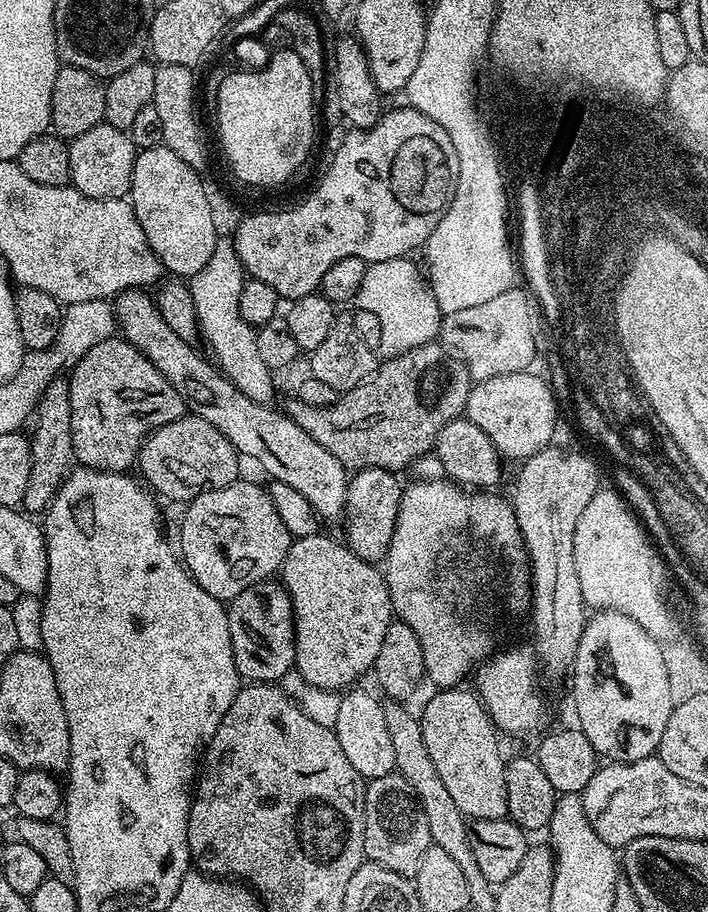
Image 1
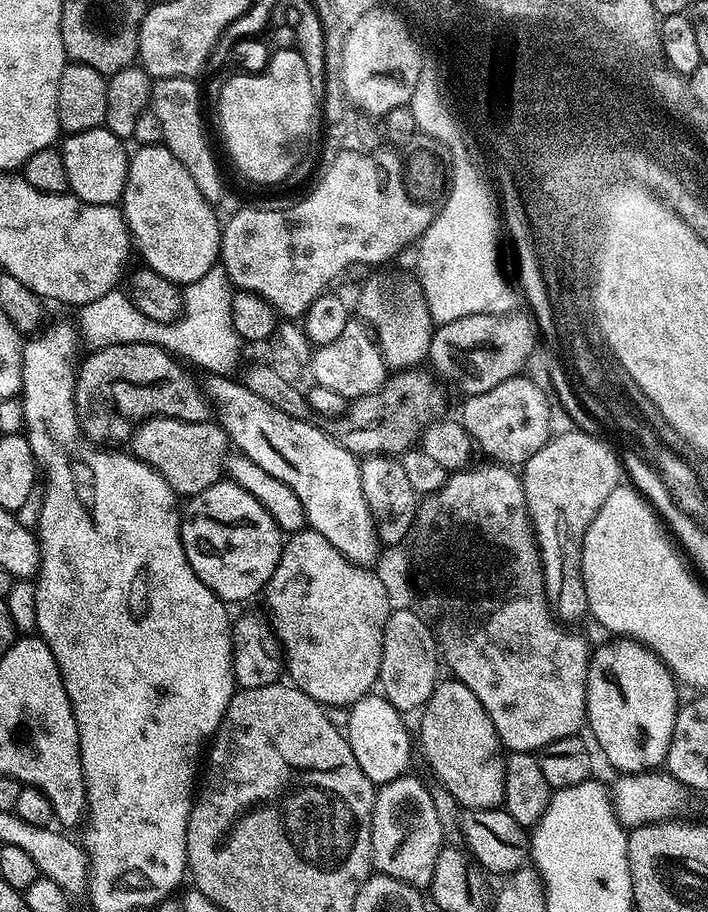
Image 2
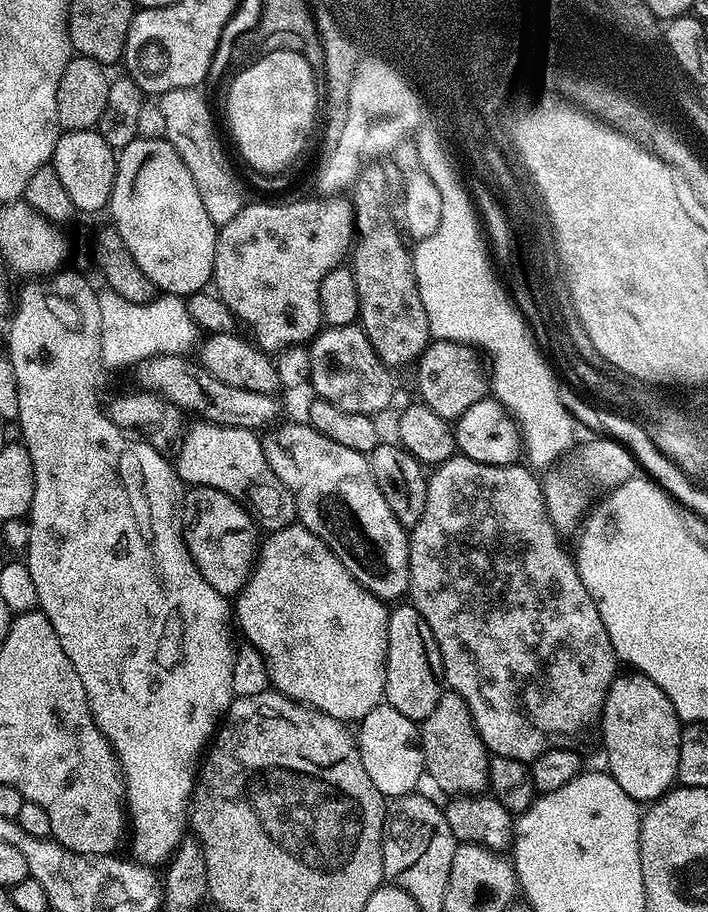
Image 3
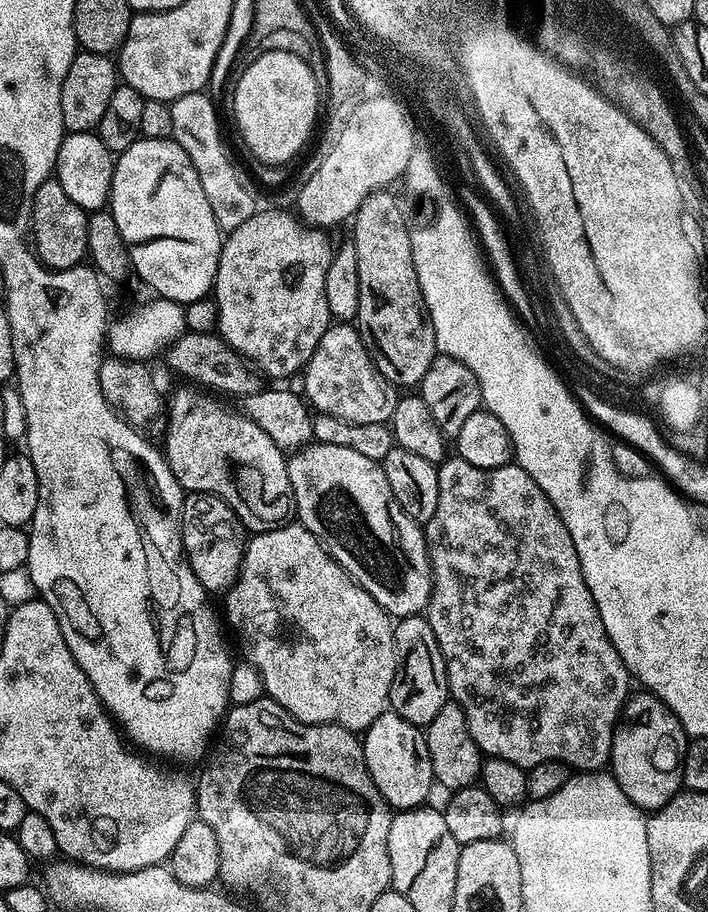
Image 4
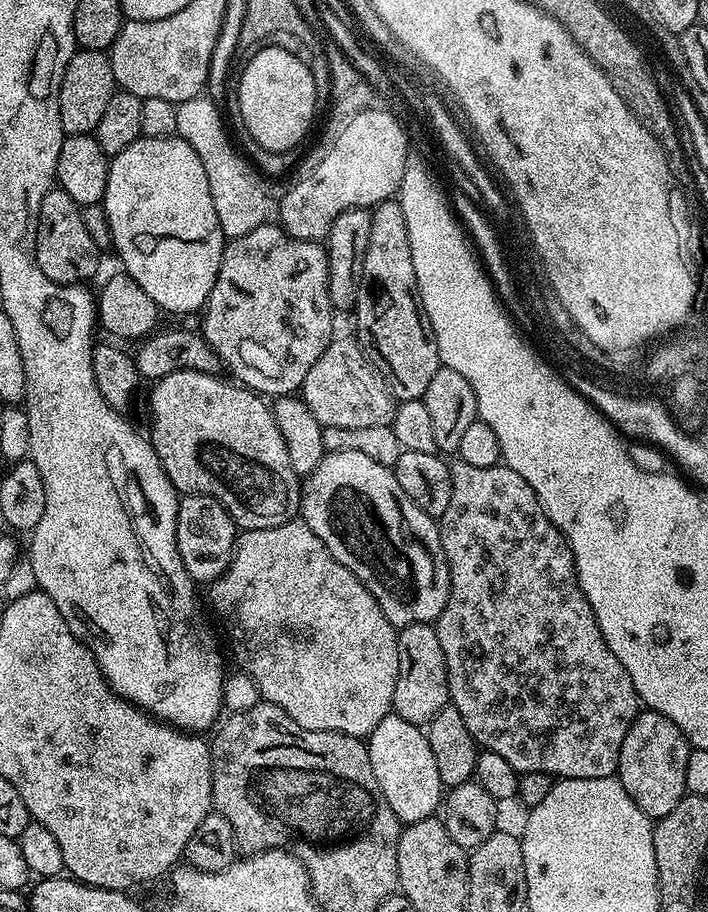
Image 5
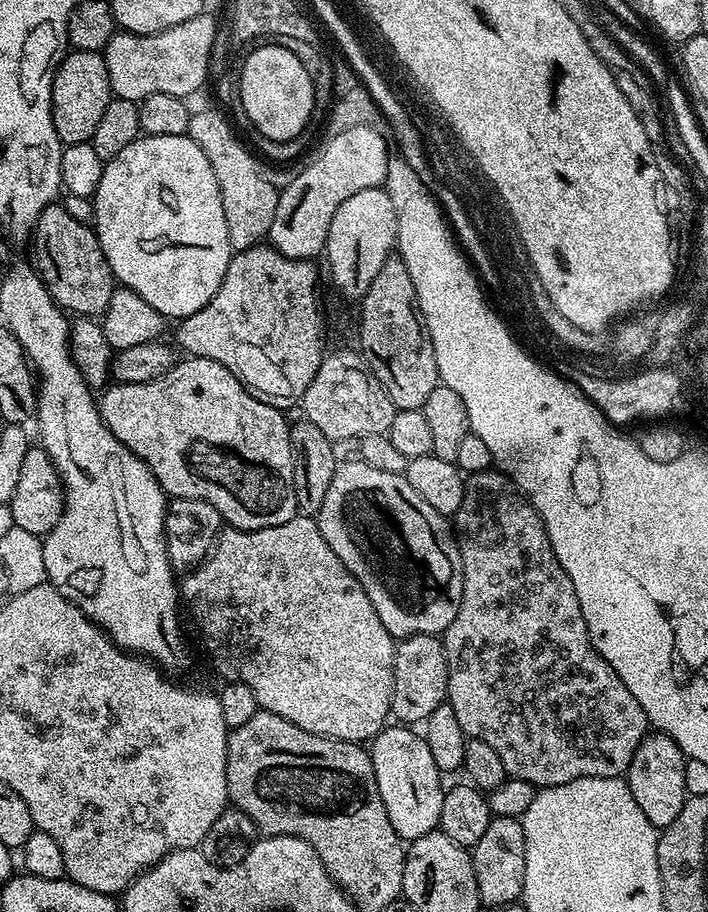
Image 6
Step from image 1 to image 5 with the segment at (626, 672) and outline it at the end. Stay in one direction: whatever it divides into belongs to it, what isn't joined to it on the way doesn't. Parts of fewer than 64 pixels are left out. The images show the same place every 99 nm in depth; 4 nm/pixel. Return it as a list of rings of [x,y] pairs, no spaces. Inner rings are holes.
[[[641,710],[626,738],[622,738],[616,776],[629,798],[649,818],[670,814],[670,810],[674,810],[674,806],[678,806],[678,802],[684,799],[689,751],[690,745],[682,730],[674,722],[670,722],[670,718],[651,710]]]

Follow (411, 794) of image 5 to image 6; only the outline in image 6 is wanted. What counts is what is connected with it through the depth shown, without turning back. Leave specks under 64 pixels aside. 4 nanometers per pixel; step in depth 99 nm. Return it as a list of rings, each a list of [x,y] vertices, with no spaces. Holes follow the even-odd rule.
[[[385,726],[376,735],[370,744],[370,755],[390,826],[394,826],[401,840],[411,842],[422,838],[422,834],[439,829],[446,788],[440,785],[442,774],[430,755],[430,746],[426,746],[423,735],[408,726],[395,727]]]

